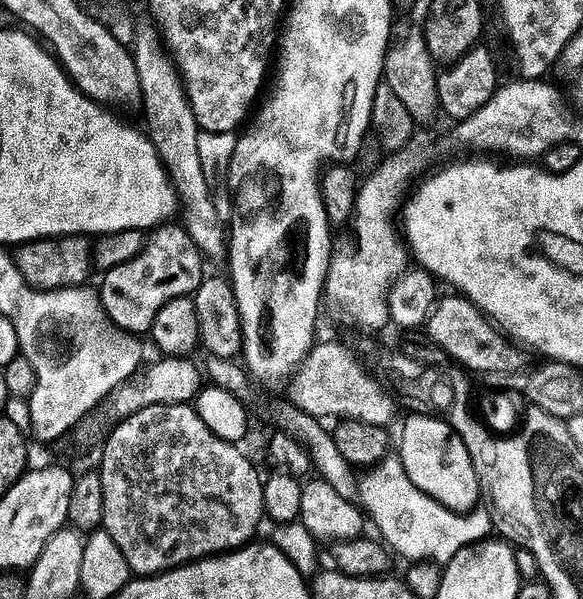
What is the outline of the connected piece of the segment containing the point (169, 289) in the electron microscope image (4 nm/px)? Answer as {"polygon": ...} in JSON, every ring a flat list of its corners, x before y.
{"polygon":[[172,226,155,228,147,236,142,253,134,261,107,272,104,284,98,287,109,322,129,336,147,336,163,307,175,299,193,296,205,278,203,254,183,226]]}

